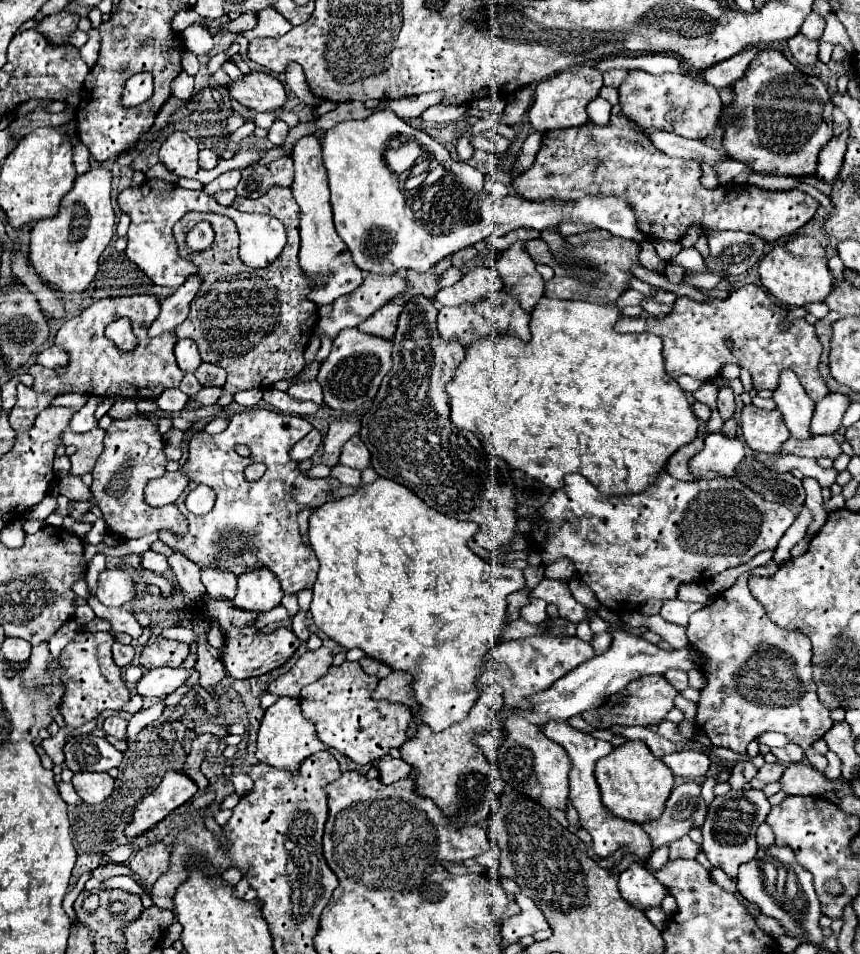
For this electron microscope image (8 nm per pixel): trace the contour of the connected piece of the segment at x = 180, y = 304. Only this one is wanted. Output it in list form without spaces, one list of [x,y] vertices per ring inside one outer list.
[[[192,275],[192,277],[186,279],[186,283],[174,295],[166,297],[162,301],[160,317],[150,327],[150,335],[160,335],[164,331],[174,331],[176,325],[180,325],[188,317],[190,303],[194,301],[200,285],[202,285],[200,275]]]

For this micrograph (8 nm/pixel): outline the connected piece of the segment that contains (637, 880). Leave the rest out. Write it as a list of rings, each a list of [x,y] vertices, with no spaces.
[[[632,863],[620,877],[618,877],[618,891],[620,895],[636,909],[646,911],[650,907],[658,907],[666,897],[666,889],[654,879],[638,863]]]

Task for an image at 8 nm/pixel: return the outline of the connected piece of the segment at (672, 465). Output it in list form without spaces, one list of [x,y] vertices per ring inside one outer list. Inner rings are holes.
[[[696,437],[690,445],[684,445],[682,449],[678,449],[678,453],[674,453],[666,465],[666,471],[680,481],[694,481],[696,477],[690,477],[690,457],[694,457],[696,453],[700,453],[704,447],[704,439]]]

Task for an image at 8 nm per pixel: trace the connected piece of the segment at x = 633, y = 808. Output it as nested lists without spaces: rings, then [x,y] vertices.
[[[626,741],[596,763],[596,781],[600,785],[602,803],[618,817],[634,823],[648,823],[662,815],[664,803],[674,787],[674,775],[656,759],[642,741]]]

